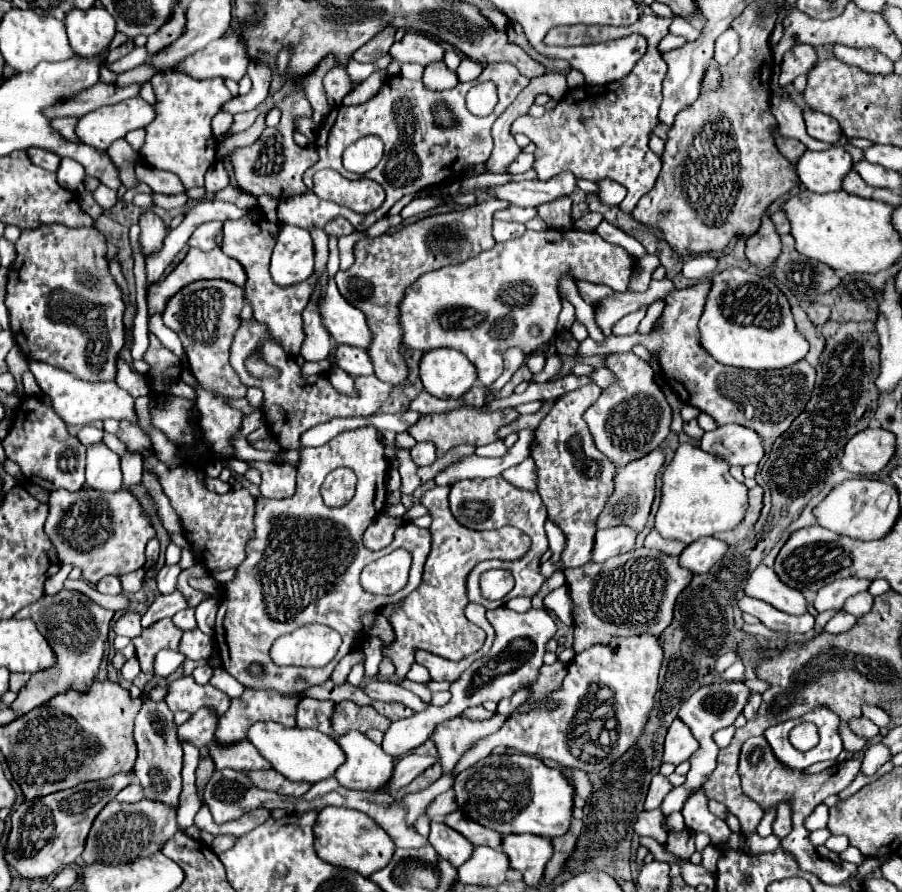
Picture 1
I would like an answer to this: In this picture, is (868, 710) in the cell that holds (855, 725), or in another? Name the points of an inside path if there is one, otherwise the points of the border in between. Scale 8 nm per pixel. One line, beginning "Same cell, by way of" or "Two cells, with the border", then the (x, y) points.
Two cells, with the border (862, 716), (864, 718), (870, 719), (873, 723), (875, 723), (875, 725), (877, 725), (877, 727), (880, 727), (884, 730)

